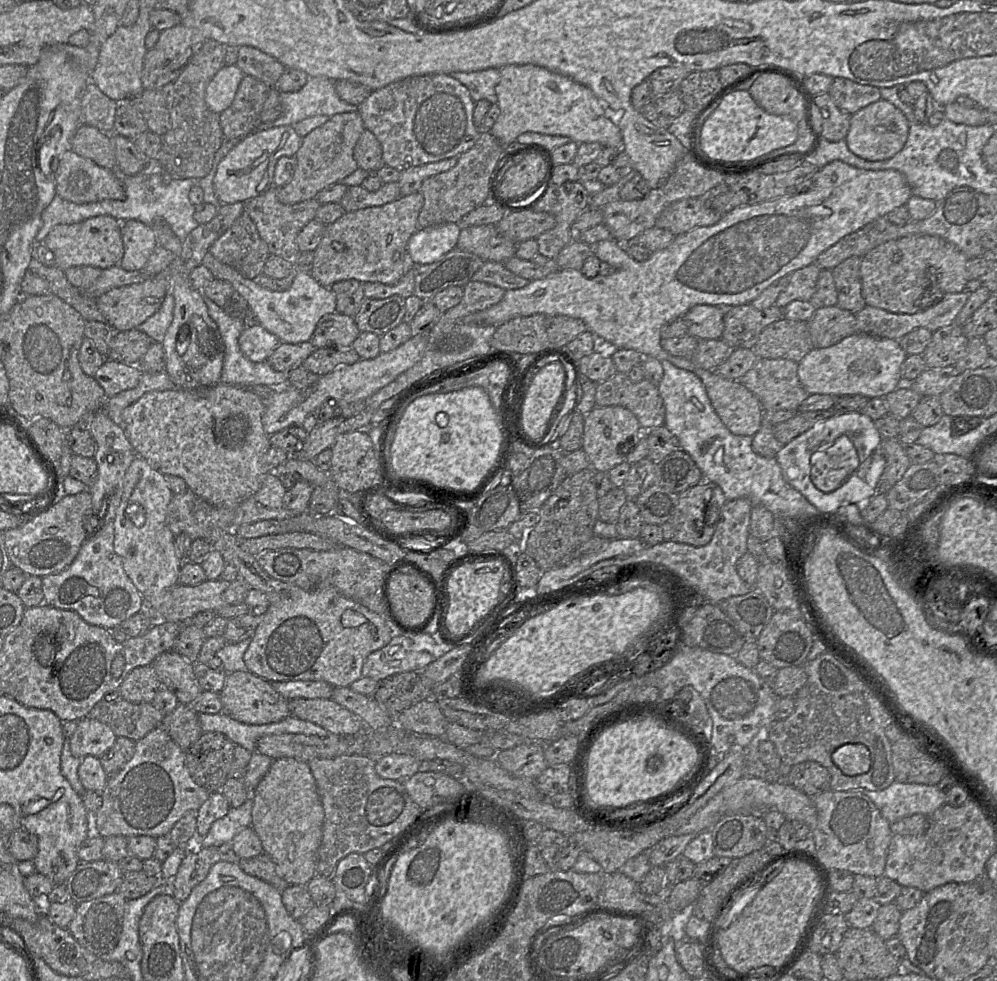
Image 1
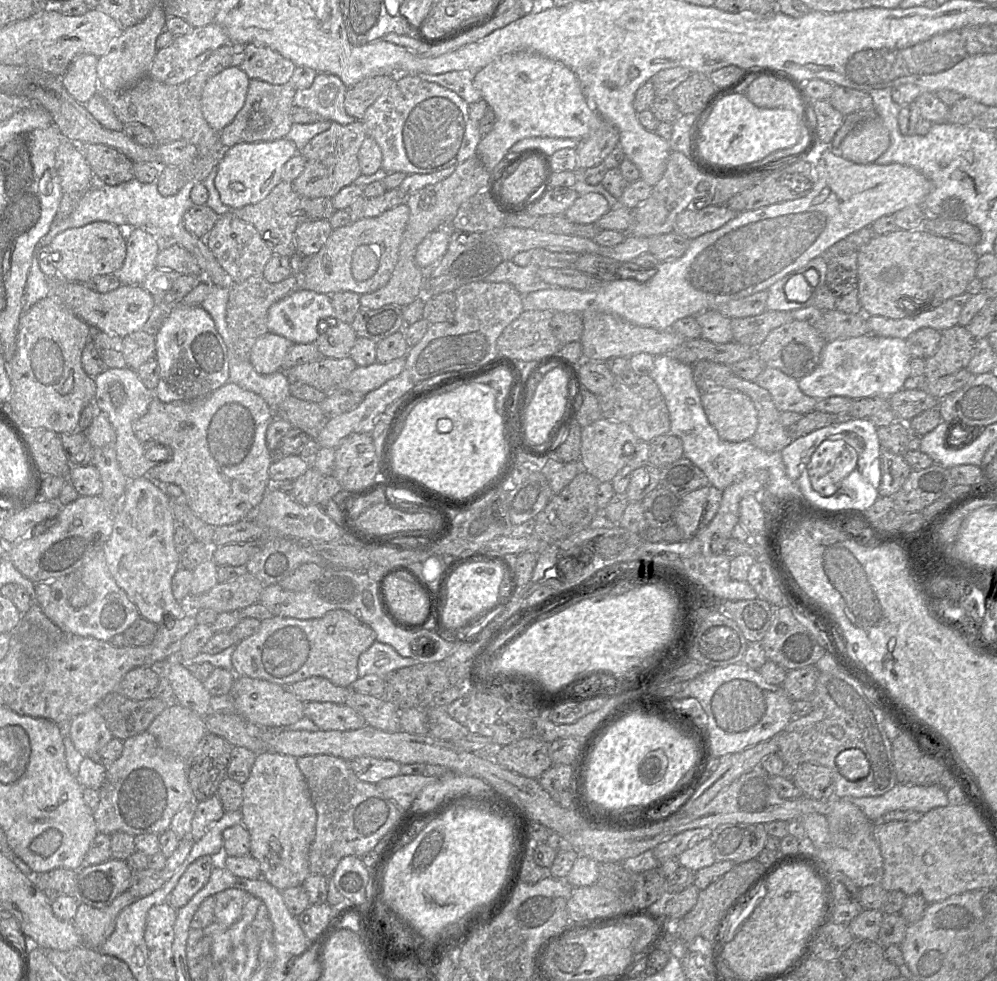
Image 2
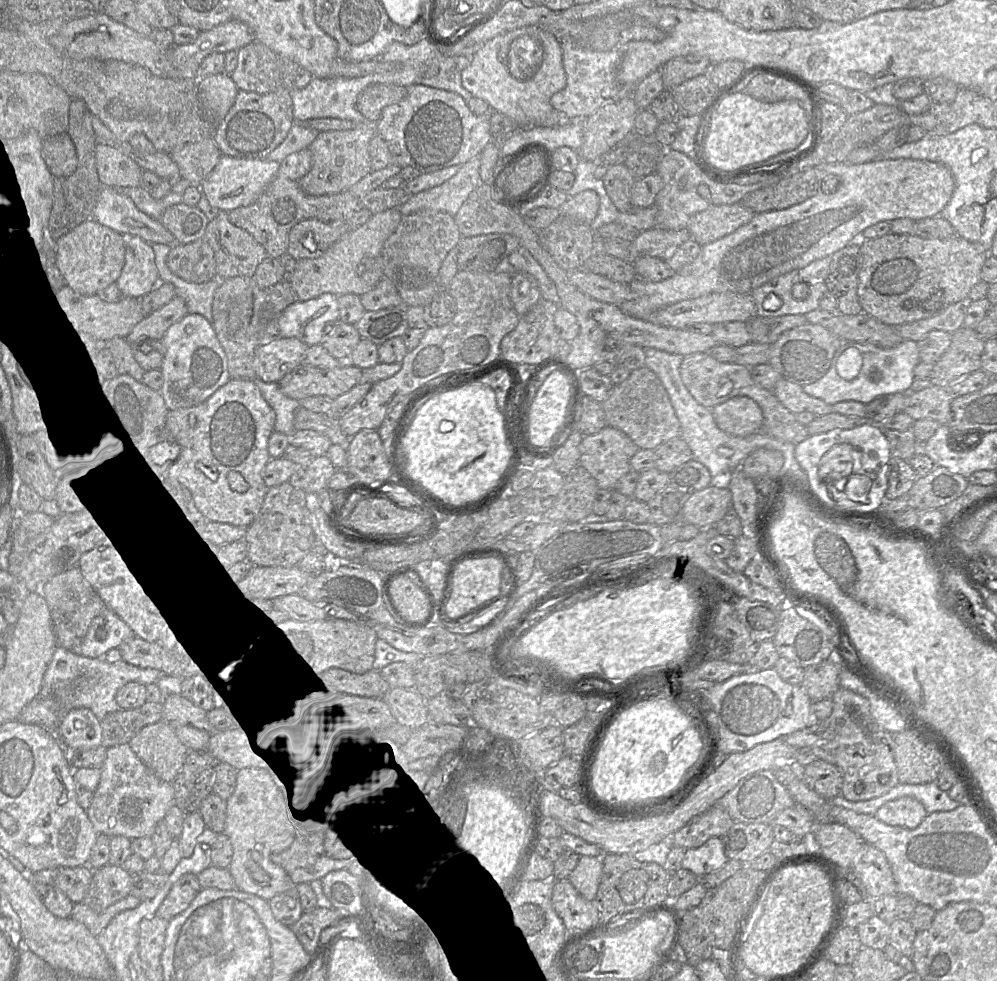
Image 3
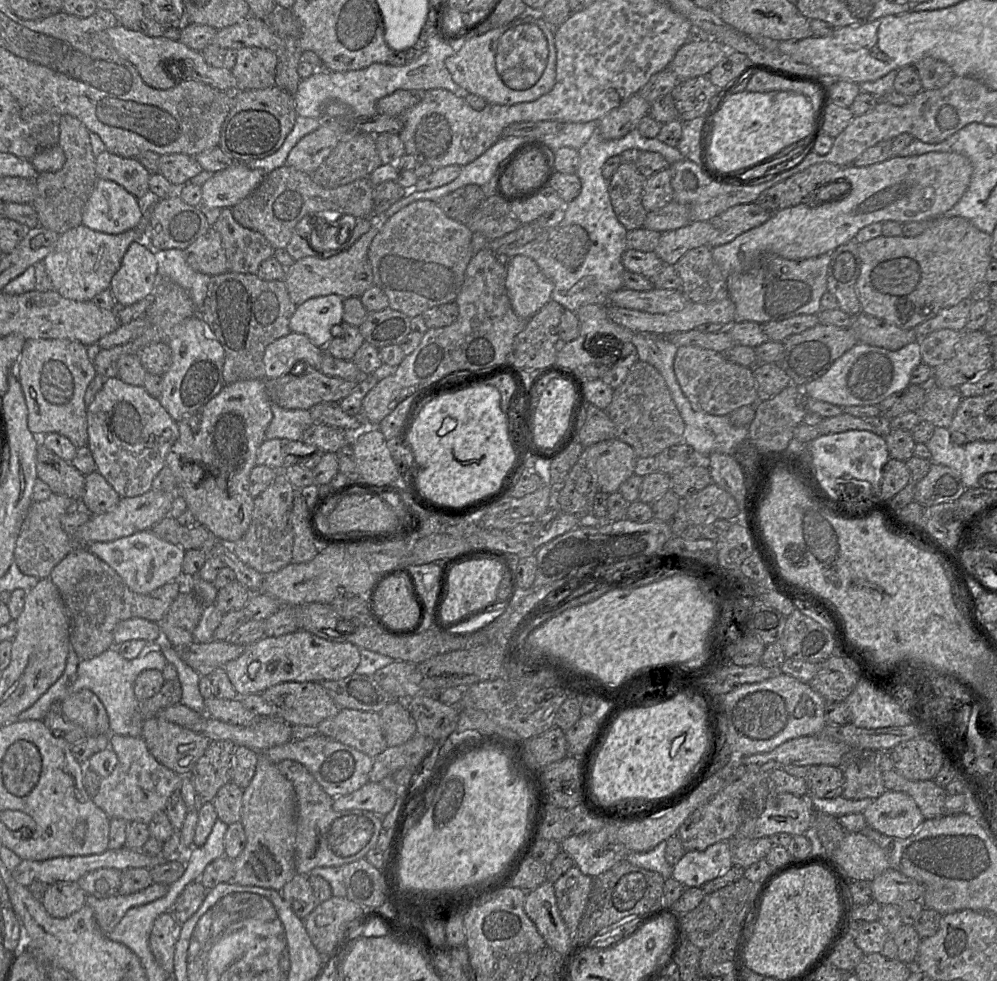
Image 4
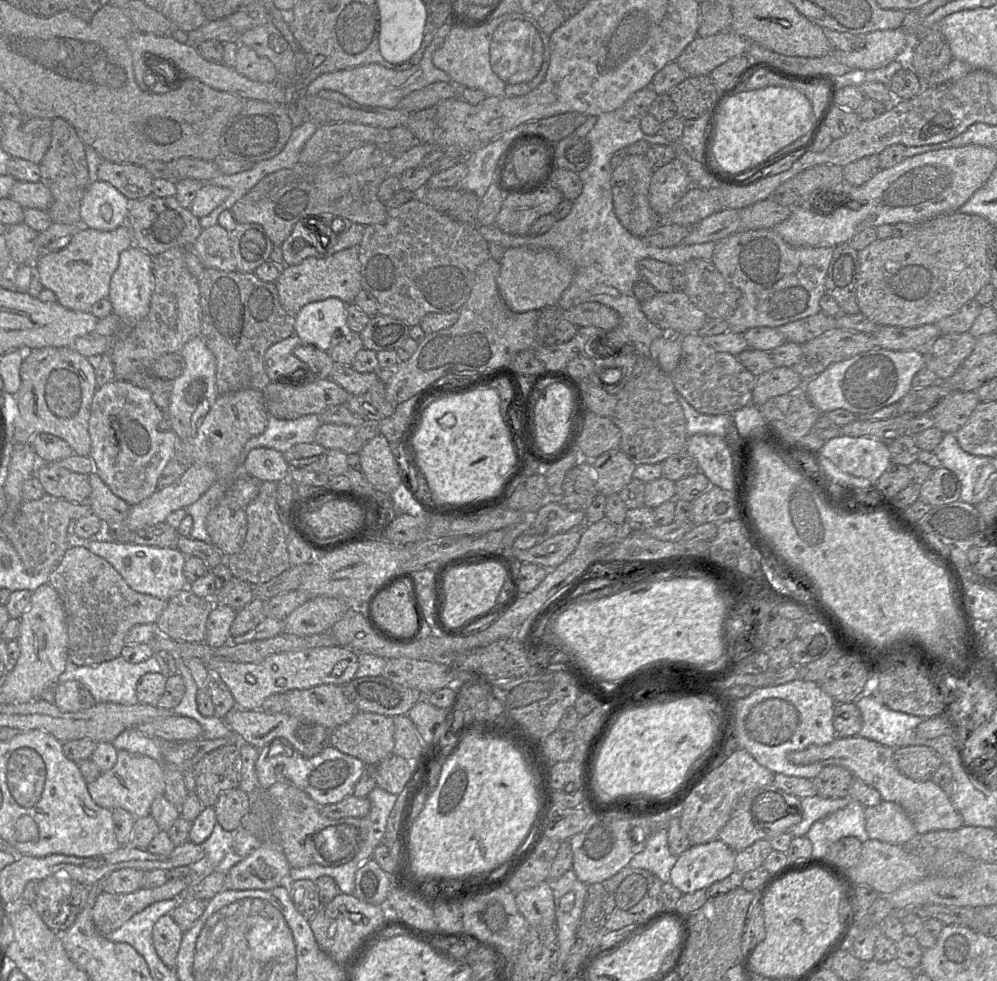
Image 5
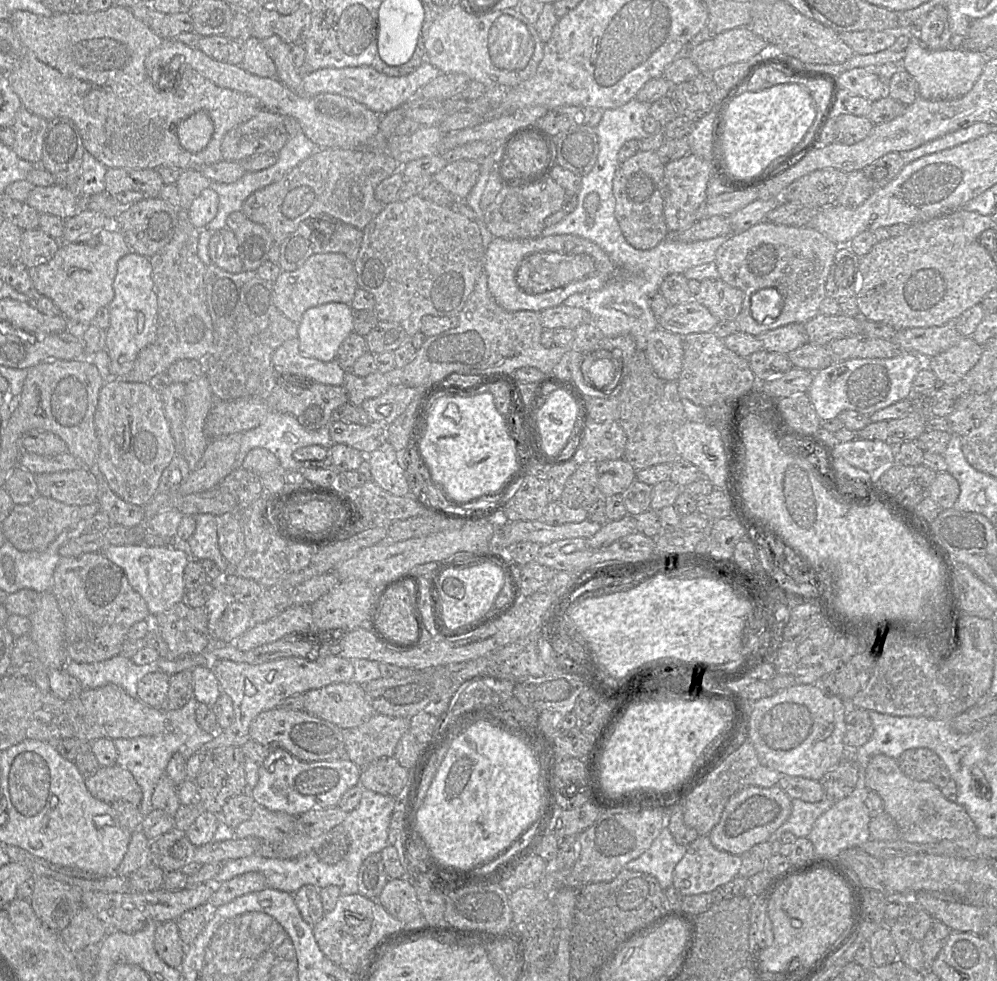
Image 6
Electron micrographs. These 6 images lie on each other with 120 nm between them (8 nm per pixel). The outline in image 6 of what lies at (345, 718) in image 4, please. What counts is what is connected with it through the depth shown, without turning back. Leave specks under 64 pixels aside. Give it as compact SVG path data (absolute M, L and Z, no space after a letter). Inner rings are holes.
M375 713L367 722L353 728L342 729L343 740L348 759L360 768L381 758L394 755L395 748L402 735L409 731L409 719L390 717Z

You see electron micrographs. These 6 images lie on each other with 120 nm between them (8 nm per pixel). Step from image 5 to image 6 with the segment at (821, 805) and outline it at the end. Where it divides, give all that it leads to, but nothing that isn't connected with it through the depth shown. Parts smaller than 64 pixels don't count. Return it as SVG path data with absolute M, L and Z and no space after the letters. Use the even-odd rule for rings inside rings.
M827 797L815 803L792 799L790 817L770 836L768 842L772 844L786 832L793 833L797 838L808 837L815 821L827 812L835 802Z

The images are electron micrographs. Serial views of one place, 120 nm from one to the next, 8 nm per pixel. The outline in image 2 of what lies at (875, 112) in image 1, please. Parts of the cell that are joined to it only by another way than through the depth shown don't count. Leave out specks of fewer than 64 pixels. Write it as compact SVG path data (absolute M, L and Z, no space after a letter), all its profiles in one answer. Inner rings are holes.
M868 119L857 125L841 142L839 154L855 164L874 163L890 146L890 136L881 120Z

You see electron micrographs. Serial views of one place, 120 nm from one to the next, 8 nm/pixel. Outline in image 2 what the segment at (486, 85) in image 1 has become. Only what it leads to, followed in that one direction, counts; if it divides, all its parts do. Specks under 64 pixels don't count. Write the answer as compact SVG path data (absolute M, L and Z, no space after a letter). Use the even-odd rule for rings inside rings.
M464 69L450 71L443 74L418 73L417 75L428 82L437 83L456 92L468 104L482 100L479 90L473 84L474 77L479 69Z

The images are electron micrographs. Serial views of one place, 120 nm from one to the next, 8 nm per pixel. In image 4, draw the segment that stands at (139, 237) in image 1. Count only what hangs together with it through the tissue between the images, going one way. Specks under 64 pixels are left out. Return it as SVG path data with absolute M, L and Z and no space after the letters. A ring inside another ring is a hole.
M133 242L129 246L110 283L117 307L134 304L152 295L158 281L154 252L145 242Z

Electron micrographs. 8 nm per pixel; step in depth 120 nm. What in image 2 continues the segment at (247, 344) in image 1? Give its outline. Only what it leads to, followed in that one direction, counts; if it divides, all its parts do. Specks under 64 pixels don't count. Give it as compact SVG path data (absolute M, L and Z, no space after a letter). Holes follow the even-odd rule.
M268 332L253 345L249 361L257 373L272 374L282 370L283 360L292 345L285 337Z

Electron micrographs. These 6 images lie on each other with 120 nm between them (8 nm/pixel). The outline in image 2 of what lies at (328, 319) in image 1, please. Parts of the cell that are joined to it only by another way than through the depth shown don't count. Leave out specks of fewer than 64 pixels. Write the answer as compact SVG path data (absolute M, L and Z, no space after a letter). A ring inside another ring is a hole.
M336 319L314 342L322 357L342 359L350 355L358 336L351 324Z

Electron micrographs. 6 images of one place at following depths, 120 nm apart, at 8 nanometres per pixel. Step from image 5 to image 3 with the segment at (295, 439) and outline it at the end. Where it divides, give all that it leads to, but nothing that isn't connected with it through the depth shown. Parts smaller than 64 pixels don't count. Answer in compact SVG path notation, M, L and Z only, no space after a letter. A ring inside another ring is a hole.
M254 378L253 381L275 412L274 431L290 435L295 430L294 416L300 407L299 401L284 395L275 382L265 383L258 378Z

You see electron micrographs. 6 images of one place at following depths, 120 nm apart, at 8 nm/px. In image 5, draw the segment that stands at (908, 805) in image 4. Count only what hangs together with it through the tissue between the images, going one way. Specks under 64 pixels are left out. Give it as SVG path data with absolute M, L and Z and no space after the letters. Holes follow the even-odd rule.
M882 800L875 806L865 807L864 812L869 839L905 845L917 835L911 818L897 803Z

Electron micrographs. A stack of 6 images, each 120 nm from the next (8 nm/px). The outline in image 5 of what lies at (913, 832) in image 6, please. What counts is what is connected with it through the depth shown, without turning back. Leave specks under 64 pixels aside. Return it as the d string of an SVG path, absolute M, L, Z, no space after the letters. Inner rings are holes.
M858 735L853 737L836 737L831 743L826 745L811 745L803 750L792 751L788 753L787 760L795 765L819 763L821 765L836 765L846 768L852 773L854 778L860 779L868 786L876 789L880 793L882 800L902 806L911 818L917 835L923 835L932 831L953 831L964 825L961 815L941 787L934 784L931 780L913 781L898 770L894 762L894 749L889 746L884 746Z

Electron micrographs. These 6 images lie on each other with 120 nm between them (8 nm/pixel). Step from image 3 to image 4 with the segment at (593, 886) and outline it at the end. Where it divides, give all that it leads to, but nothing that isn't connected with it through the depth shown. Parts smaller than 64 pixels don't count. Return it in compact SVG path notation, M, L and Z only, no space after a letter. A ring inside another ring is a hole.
M574 865L553 883L561 917L573 933L578 928L585 911L592 881L592 877L583 874Z

